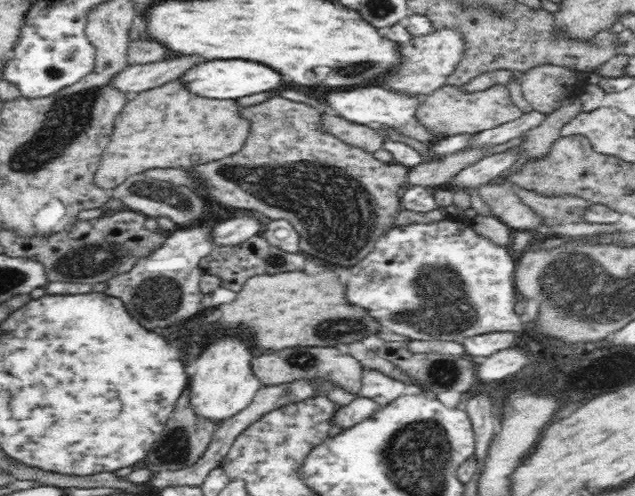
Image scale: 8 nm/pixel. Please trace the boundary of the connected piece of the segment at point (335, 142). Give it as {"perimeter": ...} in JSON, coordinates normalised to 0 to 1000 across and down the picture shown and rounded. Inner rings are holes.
{"perimeter":[[[433,194],[402,214],[380,214],[380,230],[395,252],[383,298],[357,315],[354,323],[304,339],[309,363],[318,367],[318,391],[351,415],[389,419],[430,444],[455,446],[465,456],[477,492],[474,510],[493,512],[512,524],[518,536],[540,536],[537,548],[556,540],[589,502],[594,482],[620,458],[617,448],[633,425],[630,377],[638,367],[646,337],[625,327],[605,331],[589,319],[586,308],[548,292],[535,276],[510,266],[504,252],[504,220],[483,214],[477,206],[458,206]]]}

